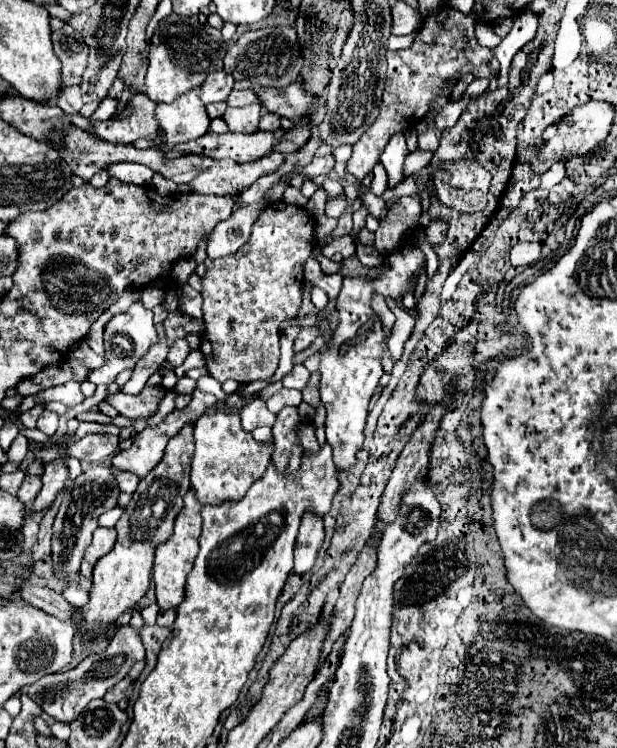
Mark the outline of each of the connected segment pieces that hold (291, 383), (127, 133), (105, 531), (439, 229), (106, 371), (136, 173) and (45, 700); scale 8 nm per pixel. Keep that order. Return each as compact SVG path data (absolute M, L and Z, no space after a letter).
M295 364L293 370L283 376L283 386L285 386L285 388L303 390L303 388L309 384L309 378L311 378L311 372L309 372L305 366Z
M137 92L125 106L125 110L117 118L93 122L89 118L95 136L107 142L135 142L137 138L157 138L157 122L153 118L155 102L145 98L145 94Z
M97 528L97 530L93 532L93 542L91 542L91 546L87 548L85 558L83 558L83 562L81 562L81 574L83 574L85 578L91 578L91 572L93 572L95 562L97 562L101 556L105 556L105 554L113 548L115 538L117 538L117 534L115 534L113 528Z
M431 222L431 224L425 226L425 236L427 236L427 240L435 246L435 244L443 242L443 238L445 238L445 230L447 230L445 222Z
M135 302L127 312L115 316L105 326L105 364L91 372L89 380L93 384L111 384L123 370L133 370L139 358L143 358L149 348L157 342L157 330L153 324L153 312L145 310L141 302Z
M121 162L121 164L107 166L107 170L111 176L119 178L121 182L131 182L131 184L139 184L139 186L151 184L151 180L153 180L153 170L149 170L147 166L141 166L141 164Z
M123 626L117 632L117 636L109 642L109 646L105 650L105 660L91 660L89 662L89 658L91 656L81 660L73 670L43 676L35 684L21 688L19 696L29 694L43 708L43 712L49 714L53 720L71 724L71 722L75 722L79 718L79 714L85 710L85 706L93 698L103 698L109 688L113 688L121 678L125 678L129 674L129 670L133 668L135 662L145 658L145 648L141 644L139 634L131 626Z

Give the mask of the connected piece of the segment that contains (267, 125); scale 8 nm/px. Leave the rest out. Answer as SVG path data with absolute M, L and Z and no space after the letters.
M265 112L263 116L261 116L261 130L277 130L279 126L281 126L281 116L279 114L269 114L269 112Z

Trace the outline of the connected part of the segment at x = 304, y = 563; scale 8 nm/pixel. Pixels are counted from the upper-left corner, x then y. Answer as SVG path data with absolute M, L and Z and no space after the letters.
M305 512L299 526L299 536L295 544L295 574L305 574L313 568L317 552L323 544L323 518Z

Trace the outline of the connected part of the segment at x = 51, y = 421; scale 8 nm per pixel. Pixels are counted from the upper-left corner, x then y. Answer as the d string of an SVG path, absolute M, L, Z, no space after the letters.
M45 410L45 414L41 414L41 418L37 420L37 428L39 428L41 432L45 432L47 436L53 436L53 434L55 434L57 424L59 424L59 414L49 412L49 410Z

